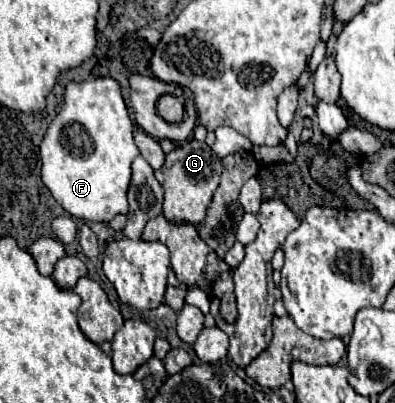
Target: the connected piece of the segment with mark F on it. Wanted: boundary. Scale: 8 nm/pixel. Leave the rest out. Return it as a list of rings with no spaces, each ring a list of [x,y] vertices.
[[[95,78],[85,82],[71,82],[65,88],[65,106],[51,122],[41,144],[41,178],[53,198],[75,218],[89,222],[111,222],[117,214],[127,214],[127,190],[131,182],[131,162],[139,156],[133,142],[133,122],[123,102],[117,80]]]

